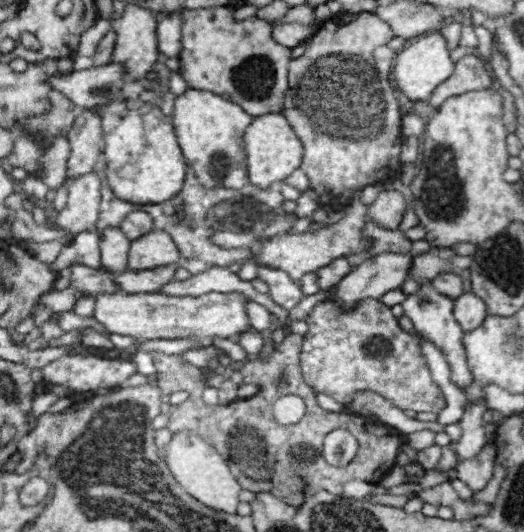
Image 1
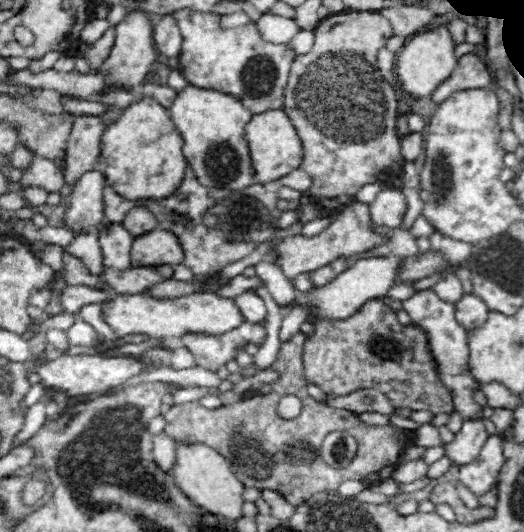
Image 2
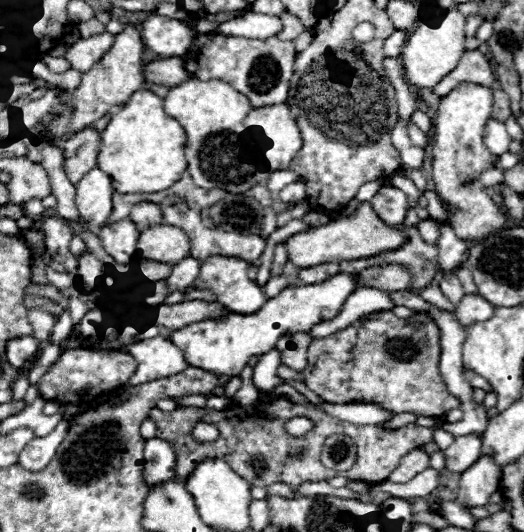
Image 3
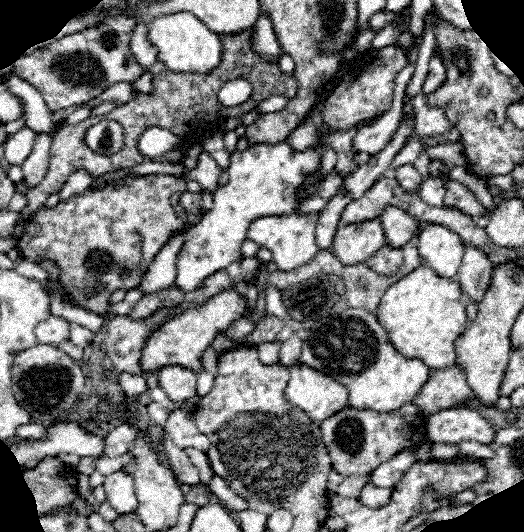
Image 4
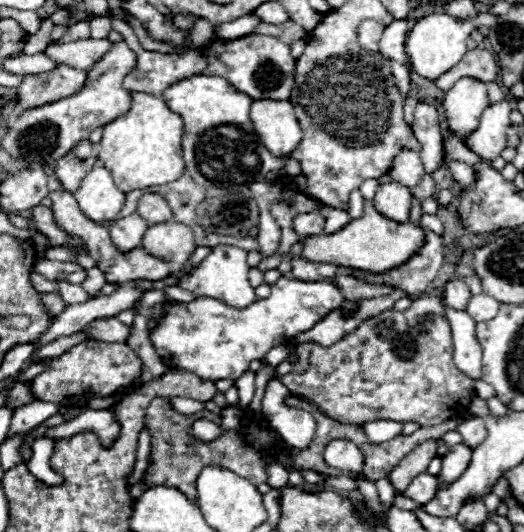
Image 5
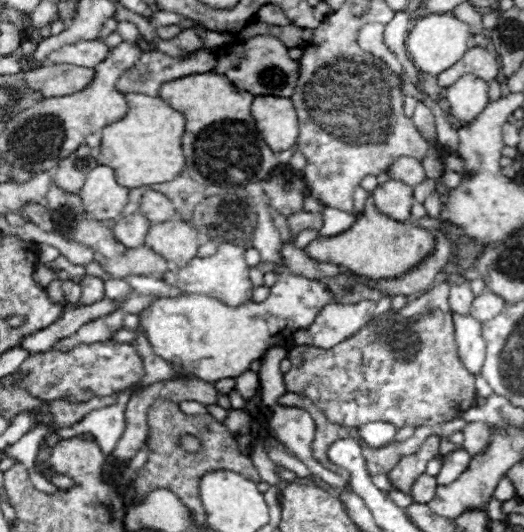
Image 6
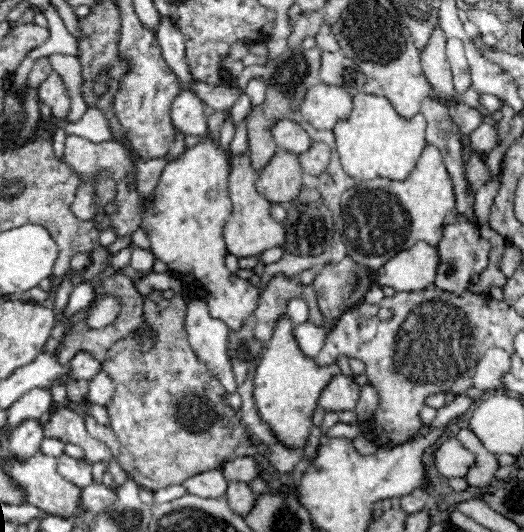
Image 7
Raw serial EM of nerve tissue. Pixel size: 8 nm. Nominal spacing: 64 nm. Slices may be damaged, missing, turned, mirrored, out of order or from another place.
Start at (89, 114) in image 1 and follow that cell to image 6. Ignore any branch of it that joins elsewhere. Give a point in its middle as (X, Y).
(71, 175)

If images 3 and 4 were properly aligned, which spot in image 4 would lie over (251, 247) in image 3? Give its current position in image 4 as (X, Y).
(281, 278)

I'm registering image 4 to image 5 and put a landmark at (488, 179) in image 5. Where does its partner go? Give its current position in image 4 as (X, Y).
(104, 449)

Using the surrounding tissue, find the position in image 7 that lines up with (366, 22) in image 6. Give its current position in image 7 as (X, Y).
(513, 351)

